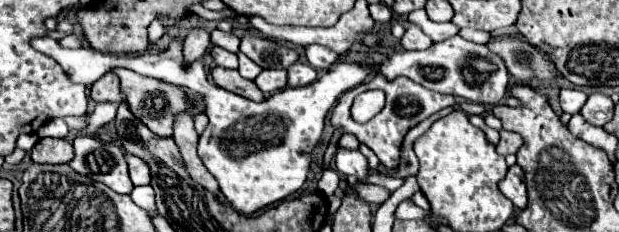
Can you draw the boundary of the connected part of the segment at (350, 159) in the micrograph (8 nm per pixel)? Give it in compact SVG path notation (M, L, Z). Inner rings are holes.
M336 145L336 157L334 159L336 159L338 171L344 171L348 175L356 175L358 181L364 181L366 177L370 177L368 159L360 151L356 151L356 149L344 149L344 147ZM342 163L346 163L346 167Z

